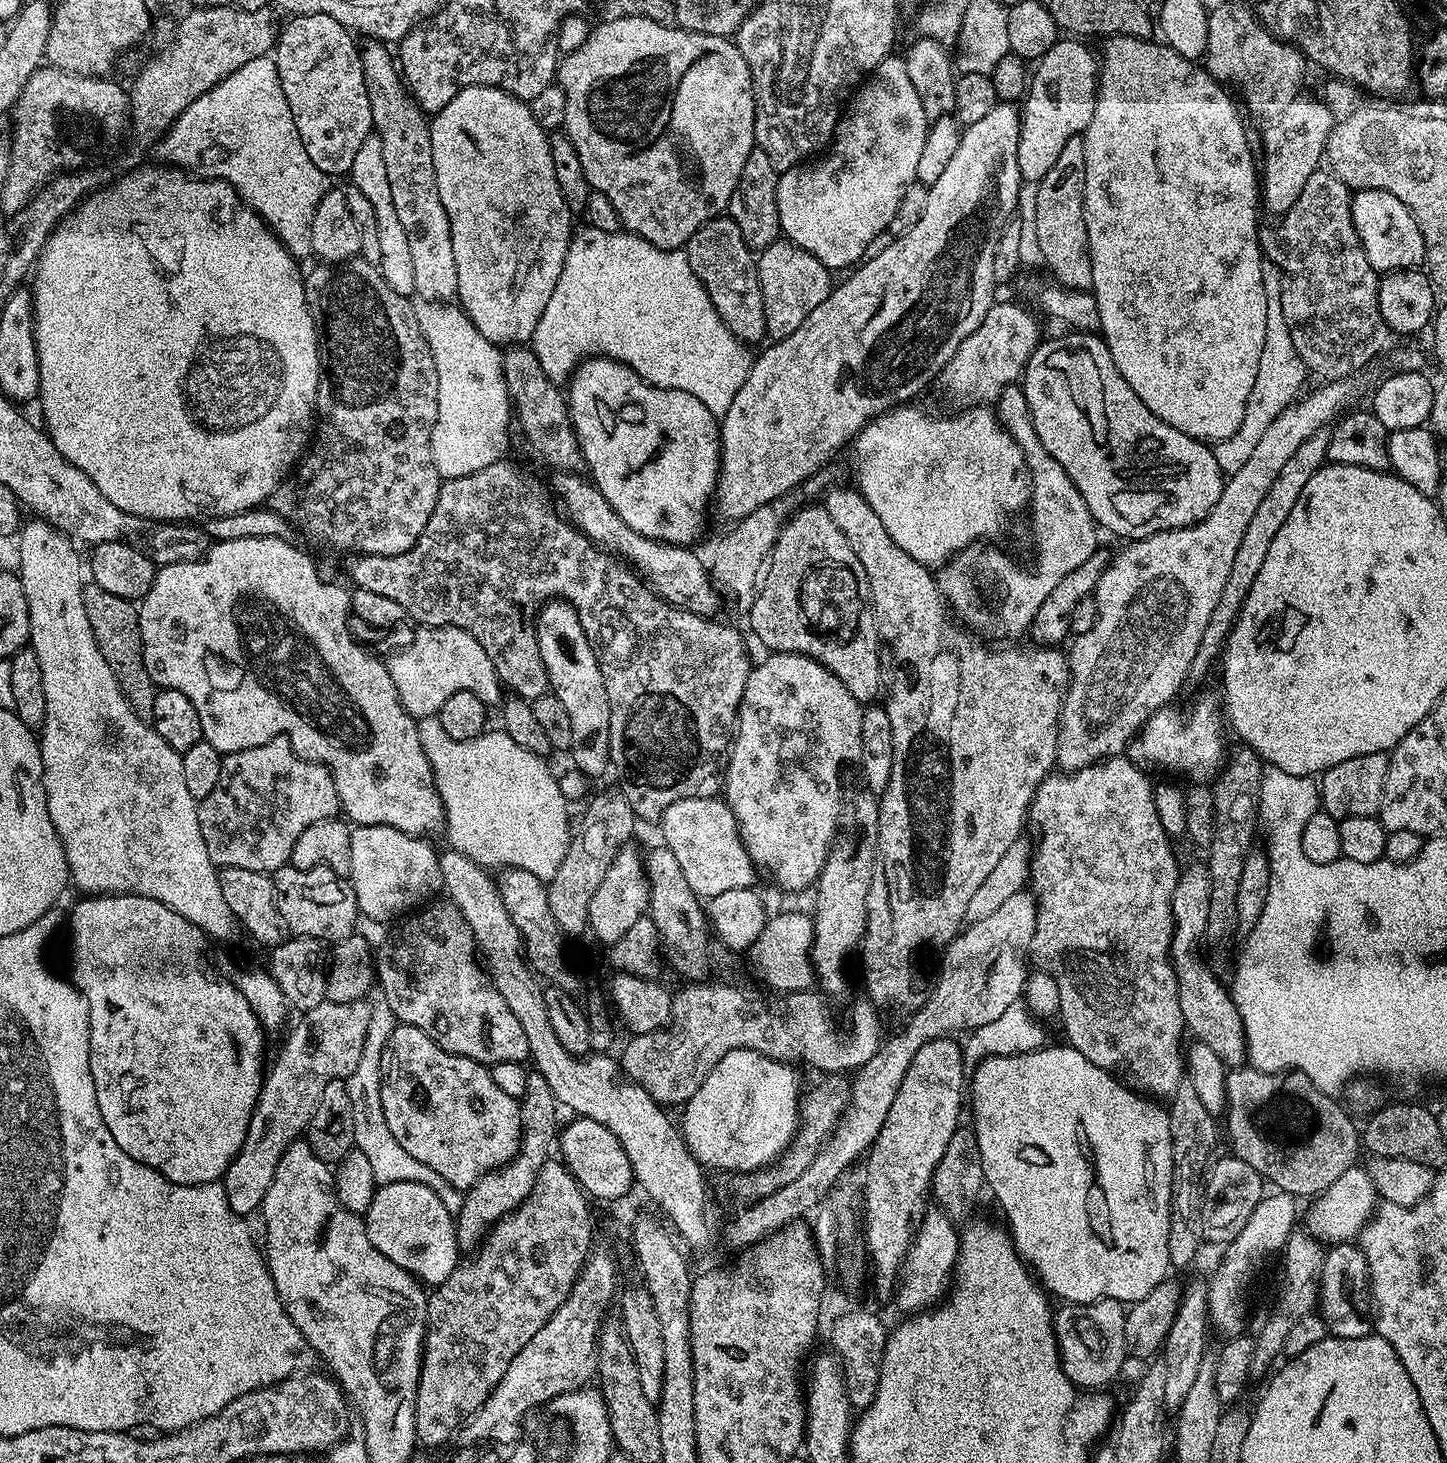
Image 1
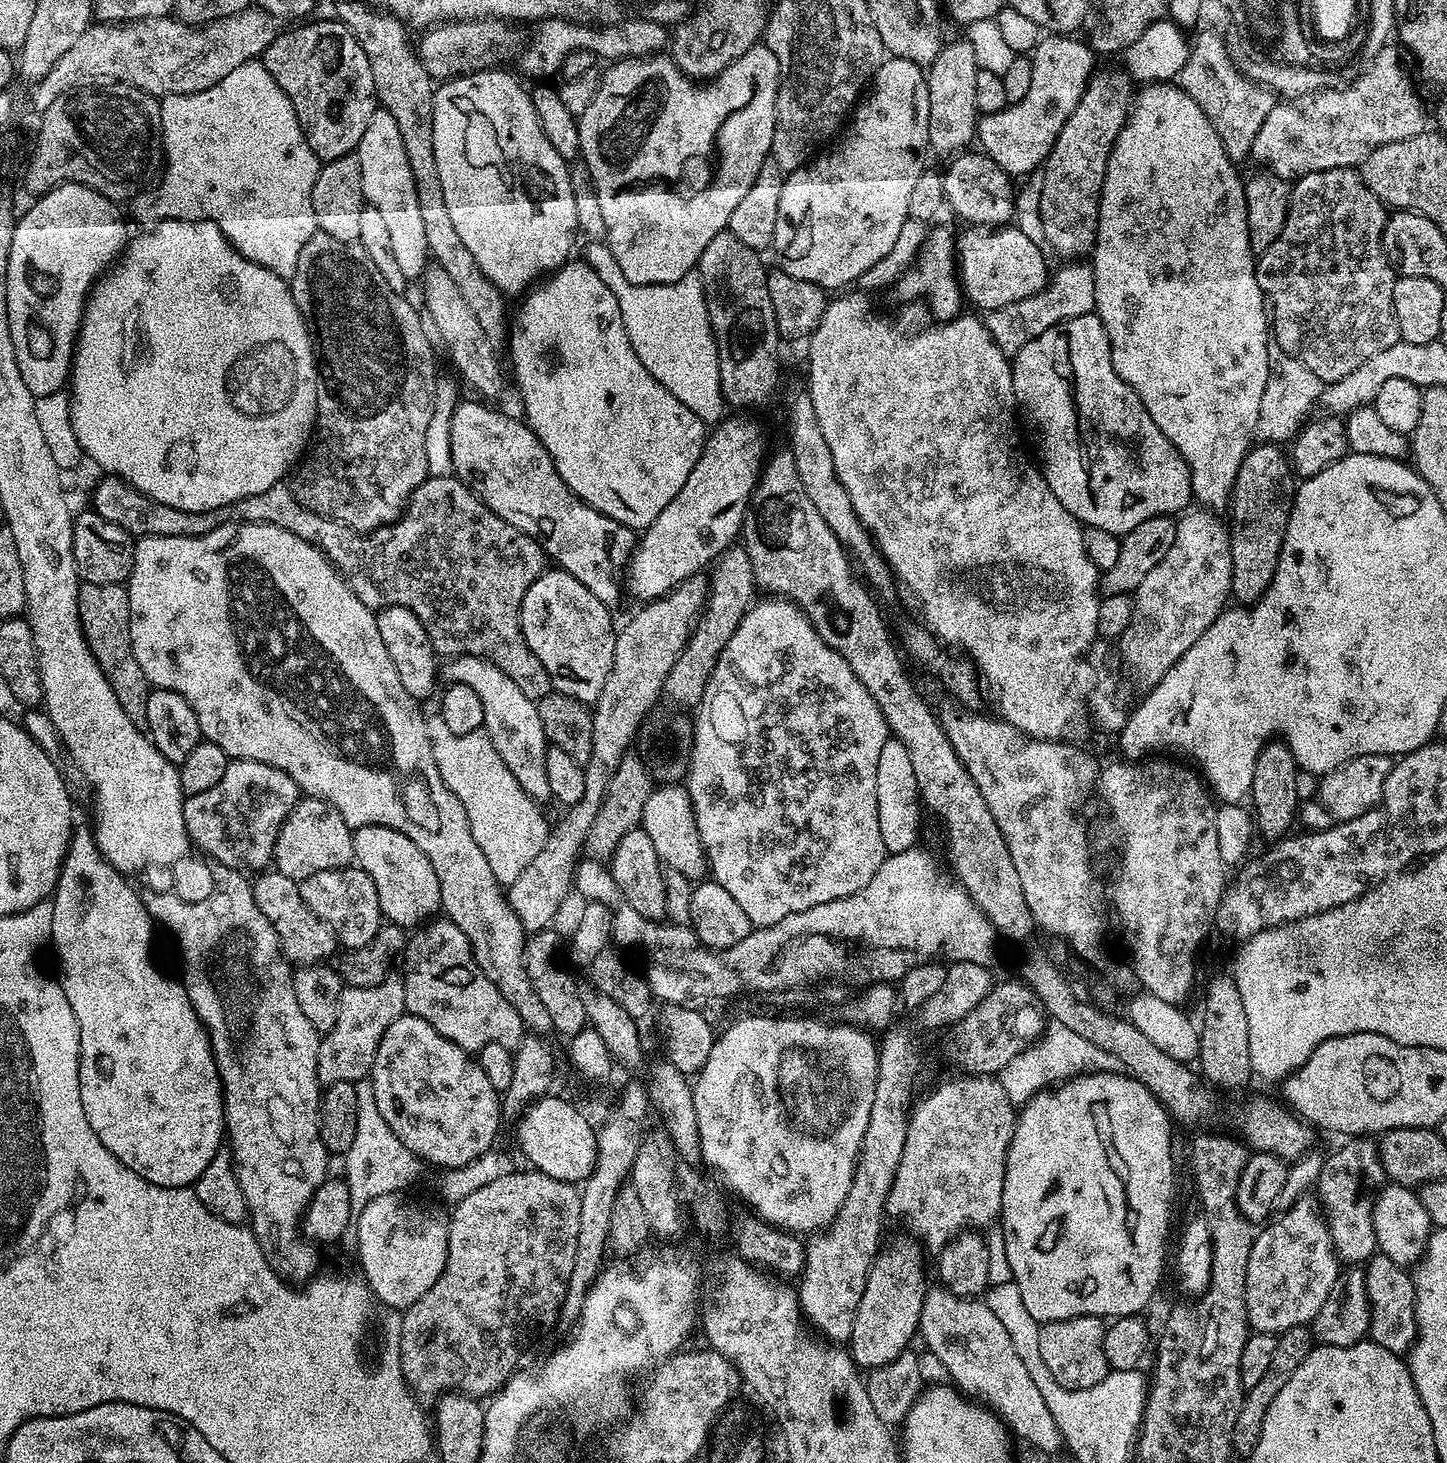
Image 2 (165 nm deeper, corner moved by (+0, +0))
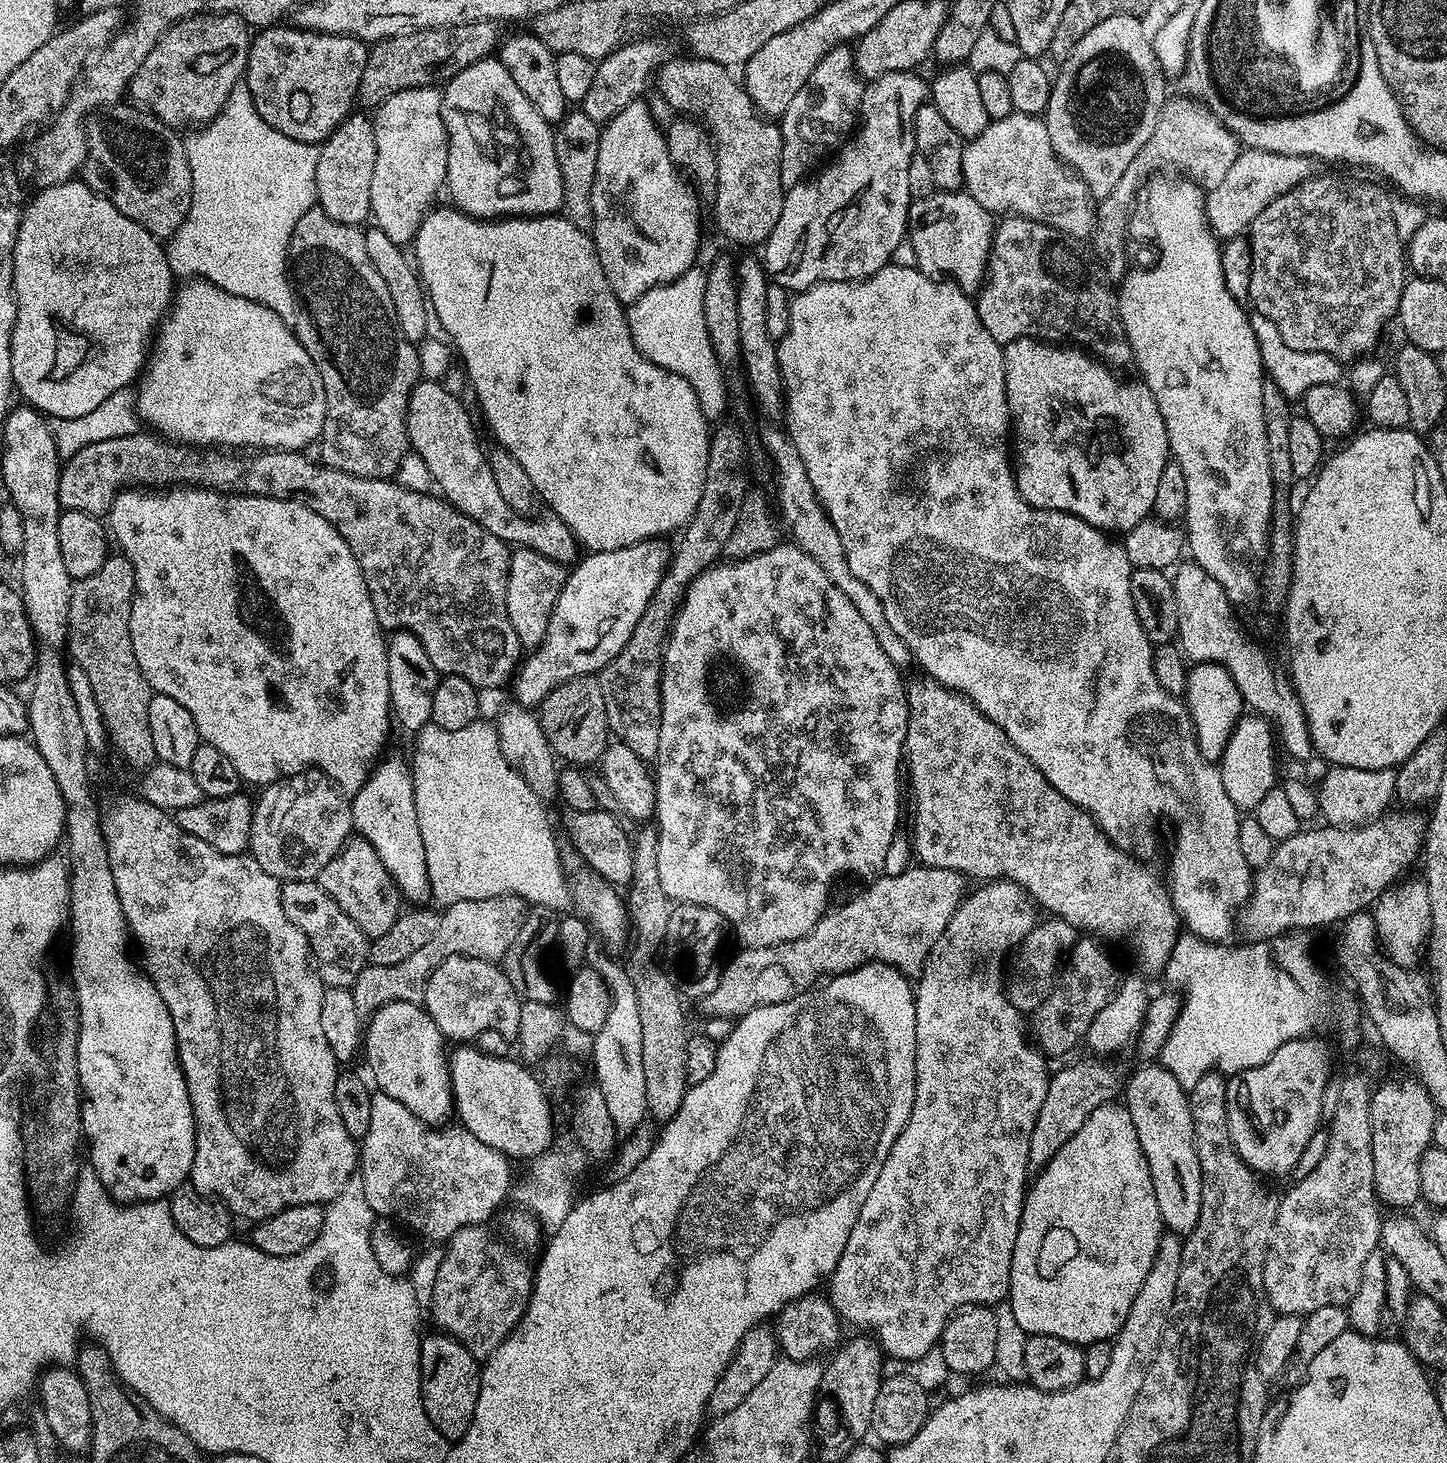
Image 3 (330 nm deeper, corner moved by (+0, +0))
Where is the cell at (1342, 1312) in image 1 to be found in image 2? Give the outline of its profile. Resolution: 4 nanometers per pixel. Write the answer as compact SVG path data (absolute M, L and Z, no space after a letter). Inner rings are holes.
M1376 1254L1367 1261L1364 1281L1370 1302L1368 1336L1372 1343L1397 1354L1407 1353L1416 1340L1416 1299L1409 1269L1384 1255Z

